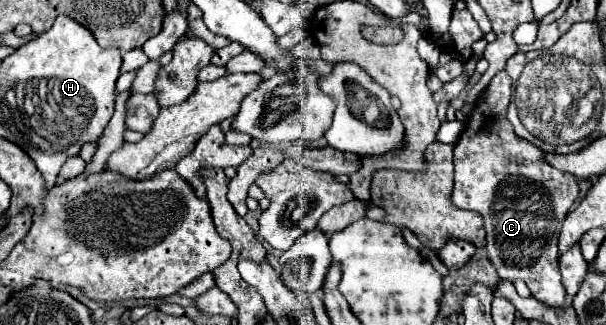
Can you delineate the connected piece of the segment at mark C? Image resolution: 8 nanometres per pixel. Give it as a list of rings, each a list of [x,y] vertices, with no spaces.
[[[505,71],[497,73],[491,85],[485,89],[483,99],[477,103],[467,129],[459,137],[455,145],[455,187],[453,187],[453,203],[459,209],[471,209],[481,213],[487,229],[487,255],[495,265],[497,273],[505,281],[523,279],[531,289],[533,297],[551,305],[565,305],[565,291],[561,285],[561,273],[557,265],[557,237],[559,229],[569,213],[569,207],[575,203],[579,189],[577,181],[571,173],[557,171],[543,161],[543,151],[529,141],[519,139],[513,133],[511,123],[507,121],[507,107],[511,101],[511,77]]]

